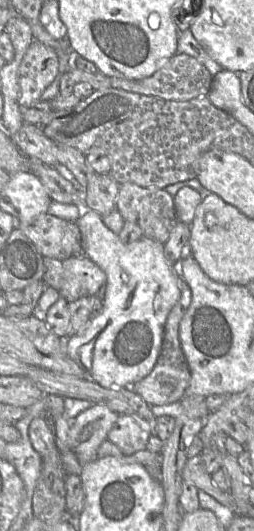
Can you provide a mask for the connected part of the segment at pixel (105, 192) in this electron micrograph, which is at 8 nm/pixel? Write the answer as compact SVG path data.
M94 173L85 187L86 206L101 216L108 215L117 208L119 185L110 173Z

